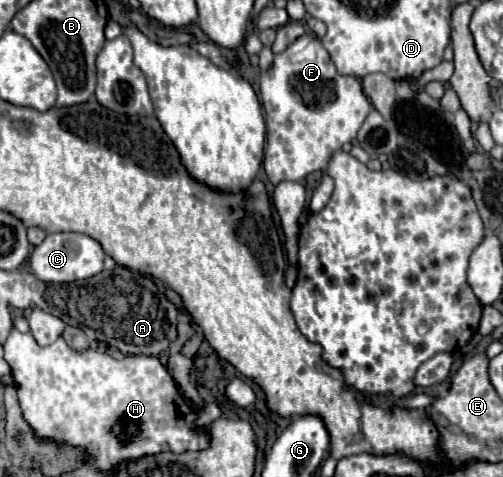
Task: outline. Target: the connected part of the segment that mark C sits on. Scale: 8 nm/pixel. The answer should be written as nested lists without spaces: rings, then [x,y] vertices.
[[[51,233],[45,237],[41,245],[37,245],[29,257],[31,269],[37,275],[37,279],[45,283],[71,283],[81,281],[97,275],[103,269],[105,253],[101,245],[91,239],[89,235],[81,233]]]

